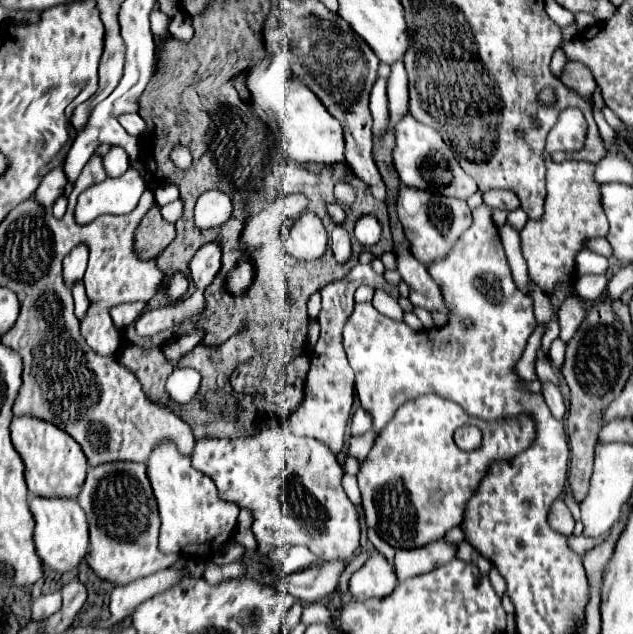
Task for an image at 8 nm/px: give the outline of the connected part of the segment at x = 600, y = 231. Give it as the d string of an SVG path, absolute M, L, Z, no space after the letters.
M549 160L546 161L546 197L545 197L545 214L543 214L543 218L539 220L539 222L527 222L525 224L525 228L520 232L520 242L521 248L523 248L523 258L527 260L527 272L529 272L529 278L543 290L543 292L551 292L553 290L553 286L555 284L559 284L559 282L563 282L563 280L571 280L573 278L573 272L575 272L575 256L577 256L577 252L581 250L581 242L585 240L585 238L597 238L597 236L607 236L607 228L609 228L609 224L607 224L607 216L605 216L605 212L603 212L603 204L601 204L601 184L595 180L595 170L591 170L591 164L589 162L579 162L579 160L566 160L563 163L556 164Z

